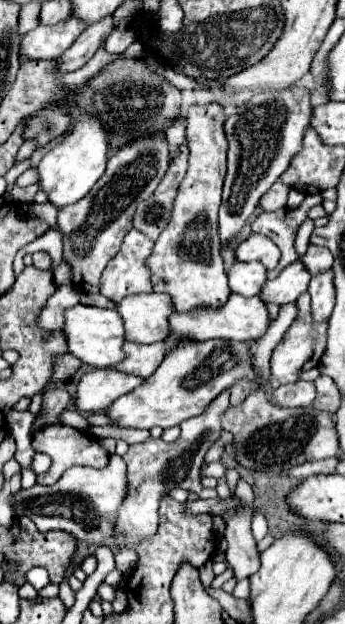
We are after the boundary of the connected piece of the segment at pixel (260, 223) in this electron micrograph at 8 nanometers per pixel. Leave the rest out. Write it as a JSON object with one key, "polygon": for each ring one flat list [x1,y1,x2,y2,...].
{"polygon":[[310,195,296,209,284,207,284,209,272,211,272,213,262,213,254,219,252,231,270,237,278,245,278,249,282,251,282,259,280,259,276,269,268,271,268,279,276,279,284,267,288,267,290,263,294,263,298,259,298,253,294,249,296,231,298,231,300,223,308,217,310,207,320,205,320,203,322,203,320,195]]}

